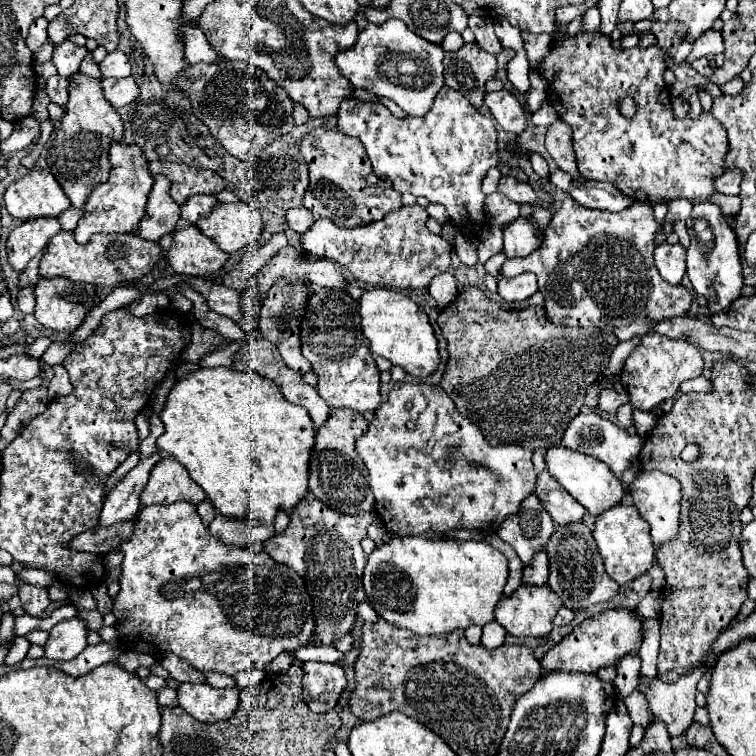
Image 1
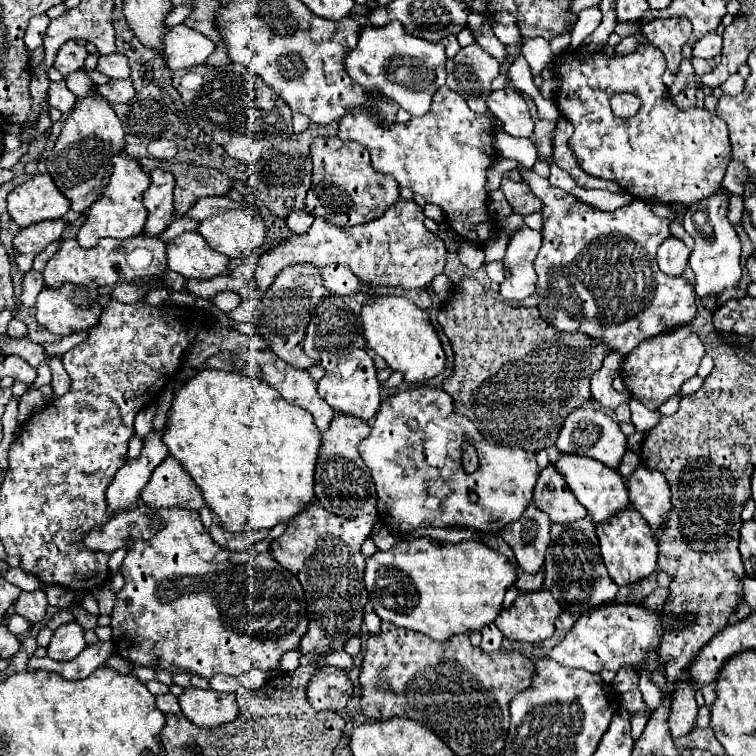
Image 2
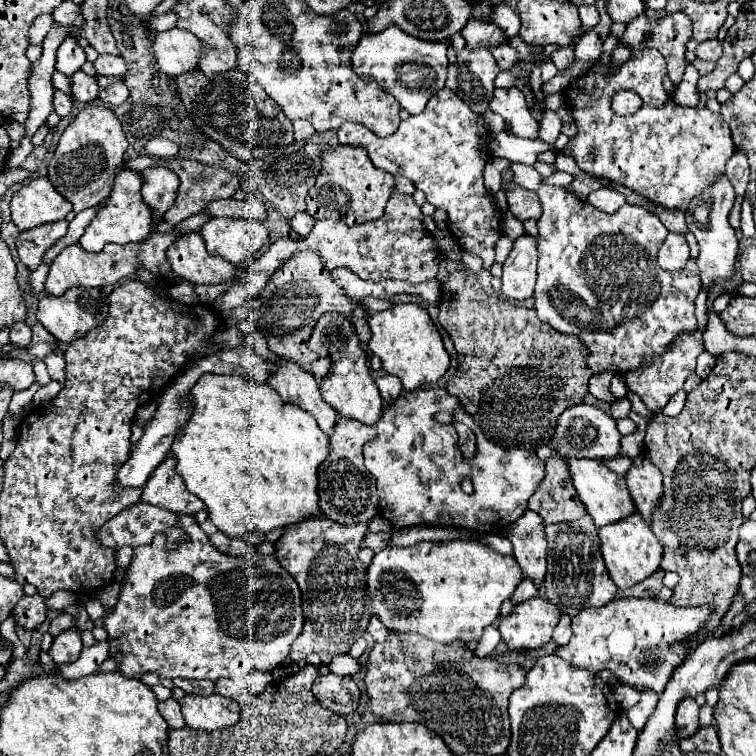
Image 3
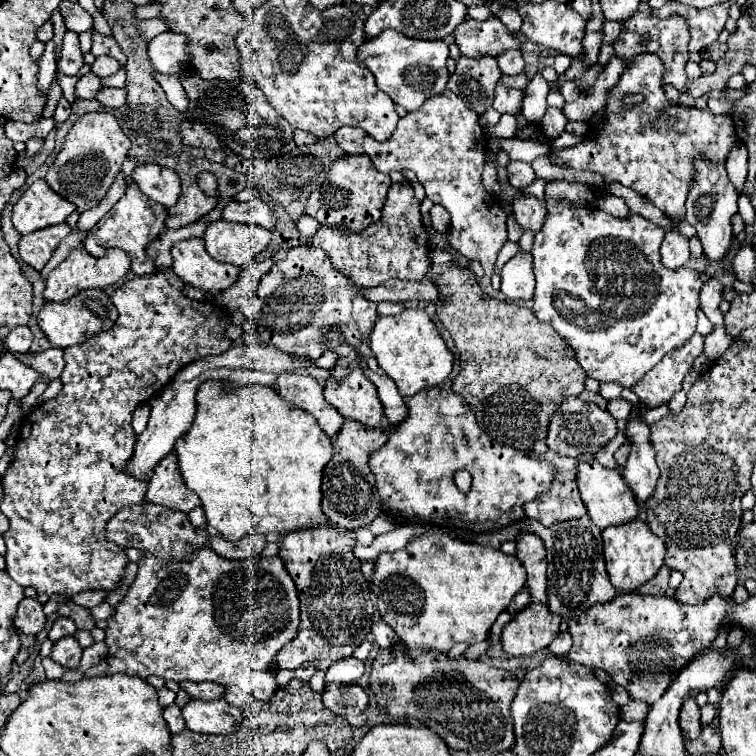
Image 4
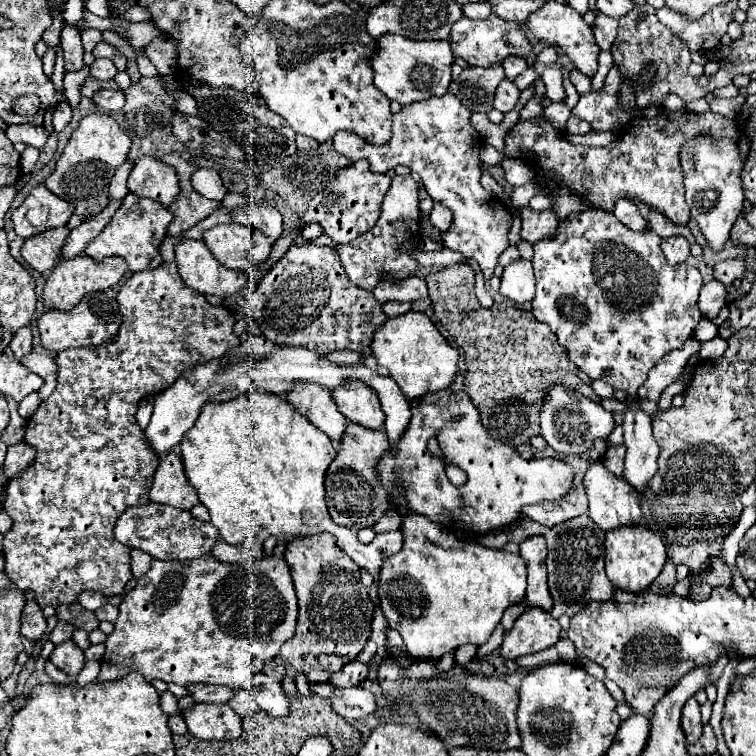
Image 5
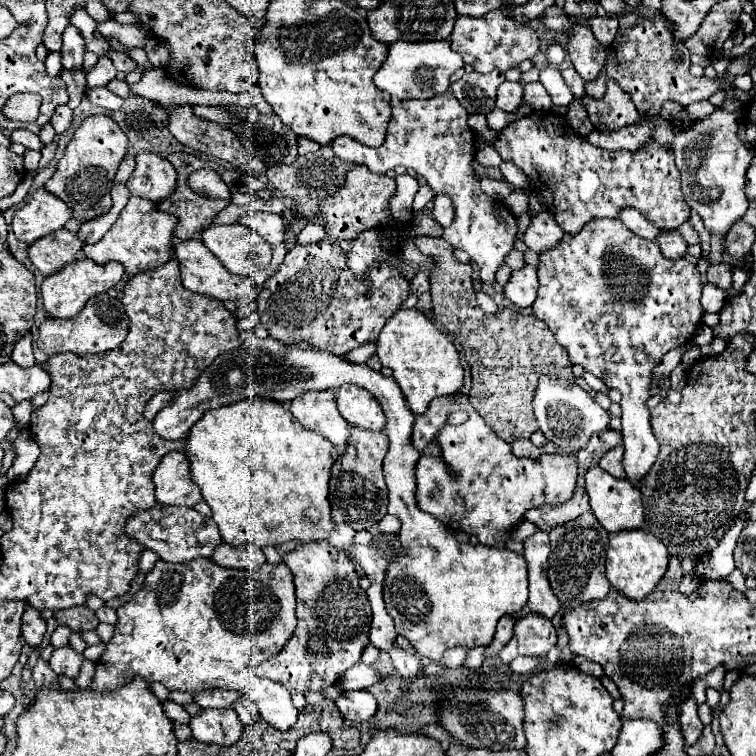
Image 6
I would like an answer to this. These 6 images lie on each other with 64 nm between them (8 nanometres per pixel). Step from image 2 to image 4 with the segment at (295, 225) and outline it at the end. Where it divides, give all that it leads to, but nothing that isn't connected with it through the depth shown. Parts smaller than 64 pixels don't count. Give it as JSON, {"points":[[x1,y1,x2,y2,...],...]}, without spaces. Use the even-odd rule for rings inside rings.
{"points":[[306,214,296,222,296,226,298,226,300,234,302,234,302,236,306,236,306,238,314,236,314,234,316,234,316,230,320,228,320,224,318,224,316,220,312,220,310,216,306,216]]}

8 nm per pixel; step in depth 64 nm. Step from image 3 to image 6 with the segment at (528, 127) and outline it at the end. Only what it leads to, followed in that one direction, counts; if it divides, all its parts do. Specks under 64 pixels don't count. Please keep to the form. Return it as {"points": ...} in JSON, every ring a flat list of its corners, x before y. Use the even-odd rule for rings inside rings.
{"points":[[504,82,498,88,498,98,496,106,506,110,506,112,516,112,522,106,522,96,524,96,524,86,520,82]]}

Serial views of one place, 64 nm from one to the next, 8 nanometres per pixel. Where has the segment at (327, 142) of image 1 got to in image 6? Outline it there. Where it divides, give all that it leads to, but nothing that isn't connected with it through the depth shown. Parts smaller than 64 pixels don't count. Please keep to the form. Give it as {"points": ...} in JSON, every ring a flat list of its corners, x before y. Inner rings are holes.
{"points":[[354,166,348,172,346,186,338,194,326,198,320,204,322,214,316,216,316,220,308,218,308,222,324,224,328,236,334,240,352,240,360,232,376,228,384,224,384,220,388,220,388,200,392,198,392,192,396,192,396,180,392,180,390,176,372,174,366,166]]}

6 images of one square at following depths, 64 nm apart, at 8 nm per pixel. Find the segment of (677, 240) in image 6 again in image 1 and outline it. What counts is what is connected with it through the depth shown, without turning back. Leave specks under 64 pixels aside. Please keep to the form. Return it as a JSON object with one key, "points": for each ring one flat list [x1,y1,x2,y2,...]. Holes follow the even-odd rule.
{"points":[[662,242,656,252,656,268,660,270,660,276,670,284,680,284,682,276,686,272,686,248,682,244,668,244]]}

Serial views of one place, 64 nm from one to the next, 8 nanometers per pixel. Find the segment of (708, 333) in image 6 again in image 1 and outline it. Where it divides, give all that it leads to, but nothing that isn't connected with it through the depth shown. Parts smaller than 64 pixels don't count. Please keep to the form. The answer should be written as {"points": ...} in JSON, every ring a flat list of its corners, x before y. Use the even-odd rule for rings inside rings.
{"points":[[710,200,694,204,694,208,686,220,686,228,692,238,686,264,688,264,688,276,692,280,694,292,698,296,704,296,710,302,708,308,726,310,732,304,732,300,736,300,740,296,740,290,744,286,736,234,734,234,732,226,728,224,726,216,722,214,720,206]]}

